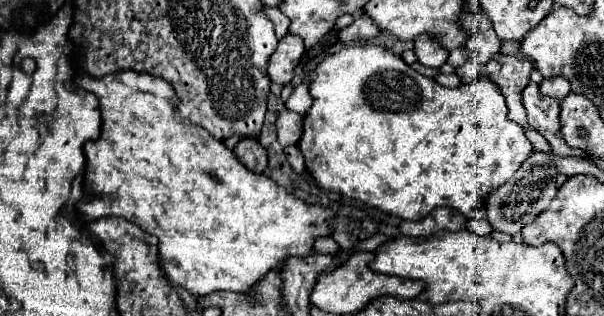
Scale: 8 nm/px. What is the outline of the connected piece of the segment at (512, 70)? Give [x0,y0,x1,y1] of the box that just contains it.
[458,55,552,153]

